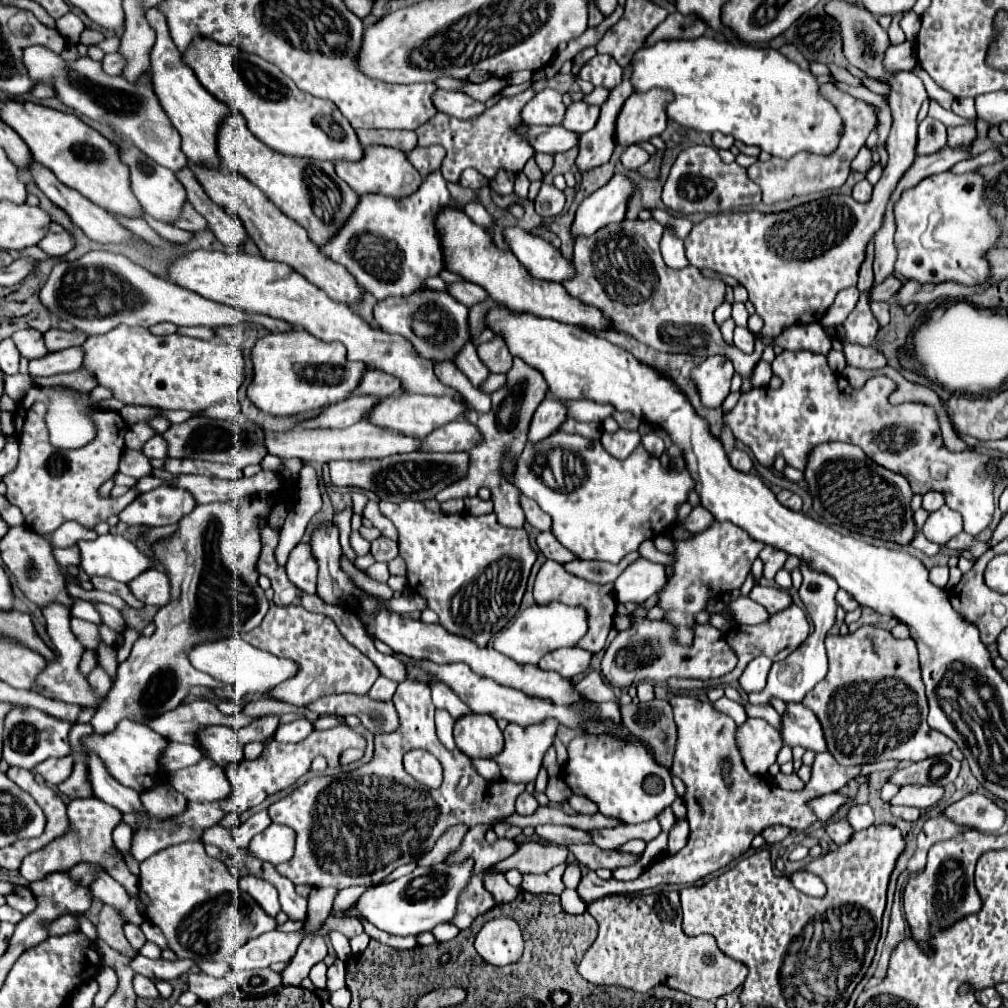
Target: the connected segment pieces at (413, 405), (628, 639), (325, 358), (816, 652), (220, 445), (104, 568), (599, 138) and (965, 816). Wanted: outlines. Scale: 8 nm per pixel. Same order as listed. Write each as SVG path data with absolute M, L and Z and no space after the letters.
M392 394L378 400L378 404L368 412L366 420L378 426L400 430L400 434L412 434L412 438L422 438L434 428L456 420L462 416L464 404L454 402L450 396L420 396L420 394Z
M646 610L634 612L634 626L618 632L618 636L608 644L602 658L602 676L616 688L628 688L640 682L666 682L672 676L678 678L718 678L728 674L736 666L736 656L724 642L718 628L706 624L694 626L694 642L690 646L680 646L672 642L672 626L662 620L646 620Z
M306 330L268 334L254 344L250 356L254 378L246 394L260 410L272 416L294 416L340 402L348 398L366 372L362 362L346 360L346 350L340 342L326 344L306 334Z
M810 634L804 644L800 644L788 658L774 662L768 674L768 684L762 692L750 694L752 704L770 704L772 698L780 698L784 702L800 702L818 682L822 682L828 674L828 658L824 650L824 636L826 634Z
M194 416L182 424L172 424L164 434L168 442L168 456L172 458L194 458L194 460L210 460L210 462L226 462L238 468L248 464L260 464L260 460L268 454L264 450L264 430L254 422L236 424L228 420L214 420L204 416Z
M106 534L90 542L76 542L76 546L80 550L80 568L88 576L98 574L128 582L152 566L152 560L122 536Z
M630 66L624 72L624 82L620 86L616 86L614 90L610 90L610 98L602 106L596 126L588 134L580 136L580 142L578 142L580 154L576 158L576 166L582 174L588 170L594 170L598 166L604 166L612 156L614 122L616 122L616 116L620 112L620 106L632 94L632 86L630 86L628 78L630 78Z
M968 794L962 800L944 808L942 814L948 814L960 826L972 826L980 832L998 832L1004 824L1004 810L998 808L988 796L984 794Z

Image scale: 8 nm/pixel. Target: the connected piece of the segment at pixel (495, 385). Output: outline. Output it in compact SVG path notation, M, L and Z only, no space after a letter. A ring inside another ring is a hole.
M490 374L480 390L486 392L486 394L492 394L492 392L496 392L504 386L504 380L506 380L506 374Z

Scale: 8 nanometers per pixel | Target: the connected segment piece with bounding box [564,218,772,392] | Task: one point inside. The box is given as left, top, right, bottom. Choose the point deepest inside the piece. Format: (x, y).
(620, 270)

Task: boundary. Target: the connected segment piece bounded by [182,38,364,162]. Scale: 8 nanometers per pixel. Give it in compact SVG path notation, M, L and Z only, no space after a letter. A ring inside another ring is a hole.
M196 38L182 58L192 66L200 84L220 102L240 112L246 118L250 132L268 148L294 158L316 158L328 162L358 162L364 156L364 148L360 146L354 128L346 122L336 104L302 92L274 64L208 38Z

